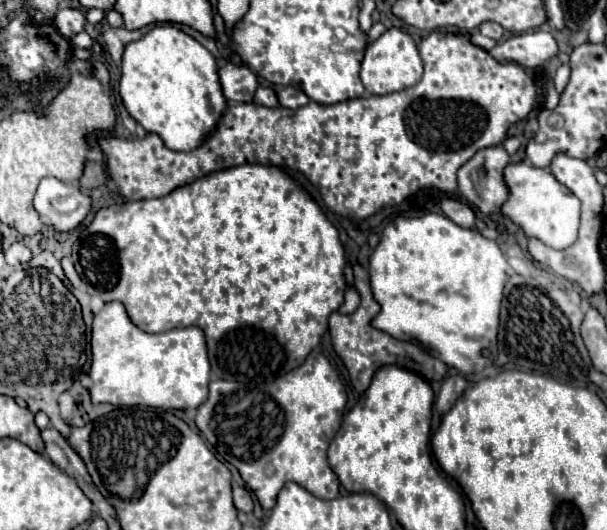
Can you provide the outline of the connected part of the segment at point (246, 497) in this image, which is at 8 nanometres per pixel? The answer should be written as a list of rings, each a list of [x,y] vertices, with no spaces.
[[[234,485],[234,505],[238,511],[244,511],[244,513],[250,513],[254,509],[254,503],[252,503],[252,495],[246,487],[240,487],[240,485]]]

